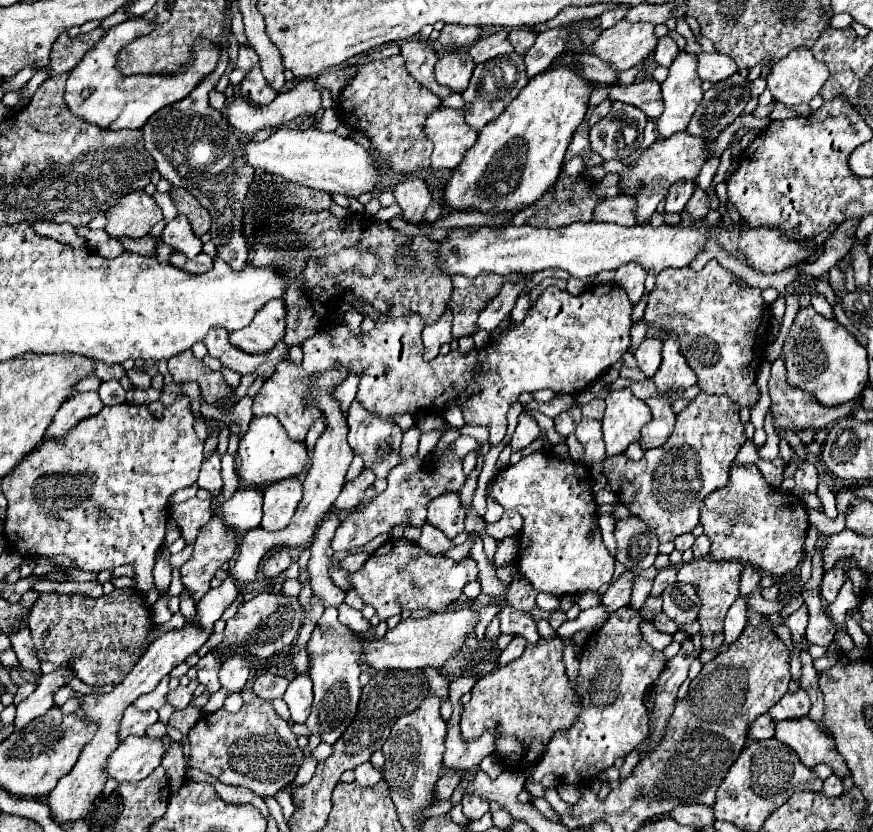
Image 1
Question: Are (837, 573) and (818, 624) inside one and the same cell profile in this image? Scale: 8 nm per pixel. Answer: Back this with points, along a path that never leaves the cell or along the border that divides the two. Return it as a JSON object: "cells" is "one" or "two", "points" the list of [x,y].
{"cells":"two","points":[[827,568],[825,575],[823,576],[819,590],[820,597],[822,597],[822,601],[824,601],[825,606],[827,606]]}

